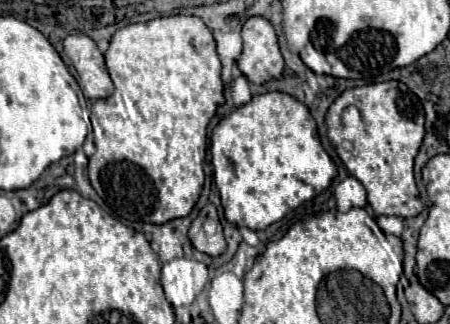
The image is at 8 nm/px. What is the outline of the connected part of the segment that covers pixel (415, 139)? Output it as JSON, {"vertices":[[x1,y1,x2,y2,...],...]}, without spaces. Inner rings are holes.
{"vertices":[[398,81,372,83,346,89,326,113,328,139,338,157,368,193,376,215,414,217,422,211,414,181,414,157,424,139,424,109,420,99],[402,111,402,113,400,113]]}

